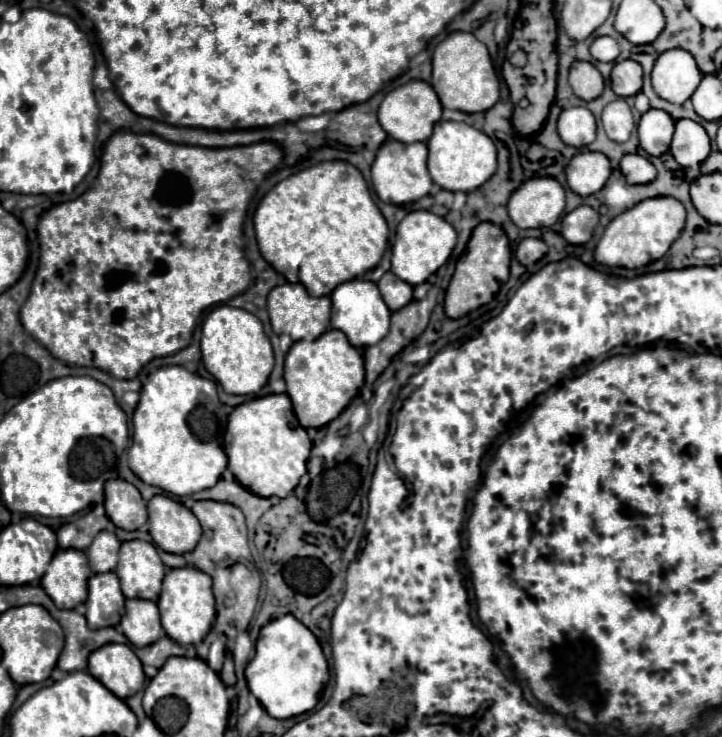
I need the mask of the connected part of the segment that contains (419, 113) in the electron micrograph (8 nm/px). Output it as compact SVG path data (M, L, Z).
M412 80L396 90L392 90L378 108L378 122L394 140L410 144L410 142L426 142L432 136L434 124L442 116L442 104L434 92L434 88L422 80Z

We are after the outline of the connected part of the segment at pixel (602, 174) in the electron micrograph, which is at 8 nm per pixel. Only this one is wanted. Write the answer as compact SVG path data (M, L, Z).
M580 152L566 166L568 186L578 196L590 196L598 192L612 172L610 160L600 152Z

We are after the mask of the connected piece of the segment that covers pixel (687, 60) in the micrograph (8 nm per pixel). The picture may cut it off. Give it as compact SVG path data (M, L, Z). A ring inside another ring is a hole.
M668 50L658 56L652 70L656 94L672 104L684 104L702 80L694 58L686 50Z

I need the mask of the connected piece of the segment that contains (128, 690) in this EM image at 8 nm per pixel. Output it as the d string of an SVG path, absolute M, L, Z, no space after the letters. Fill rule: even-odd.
M104 644L88 658L90 676L100 680L112 694L126 700L144 688L144 672L138 656L126 644Z

